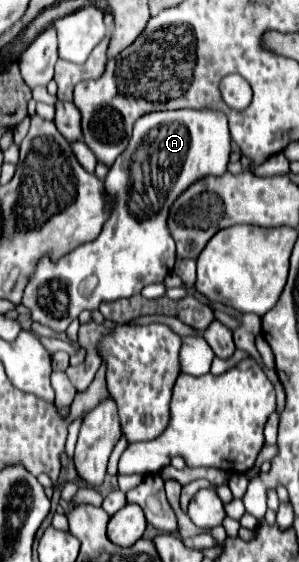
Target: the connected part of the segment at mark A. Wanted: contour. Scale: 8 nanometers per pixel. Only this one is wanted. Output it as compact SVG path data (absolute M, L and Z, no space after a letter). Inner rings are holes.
M166 110L136 120L128 148L104 180L112 196L112 212L100 236L56 262L46 254L38 260L22 298L32 320L64 332L82 310L98 310L102 302L128 298L146 284L164 282L176 260L174 240L166 226L172 200L198 178L226 174L230 150L228 120L220 110Z

